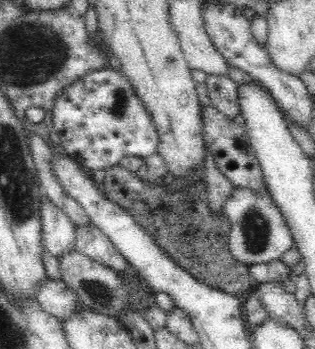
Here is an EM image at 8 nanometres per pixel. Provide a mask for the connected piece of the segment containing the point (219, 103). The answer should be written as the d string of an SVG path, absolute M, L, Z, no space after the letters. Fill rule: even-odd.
M208 74L205 86L210 100L227 119L242 115L238 105L238 86L228 74Z

